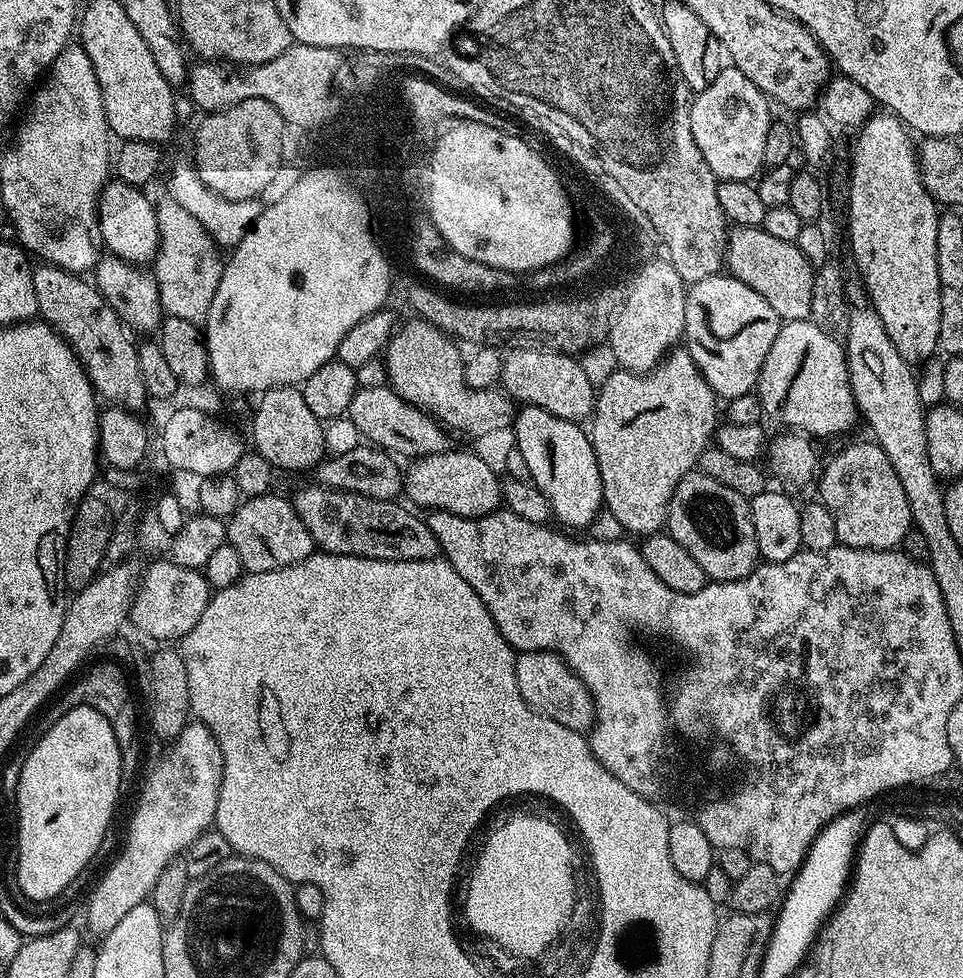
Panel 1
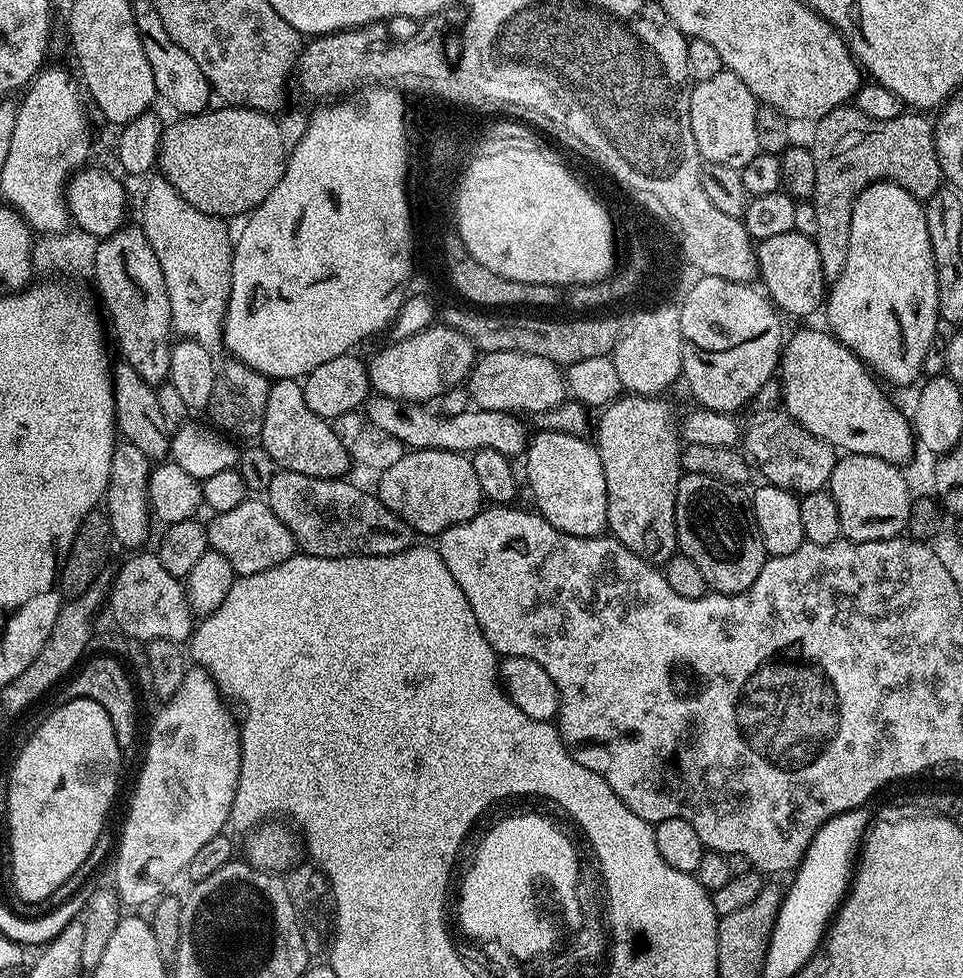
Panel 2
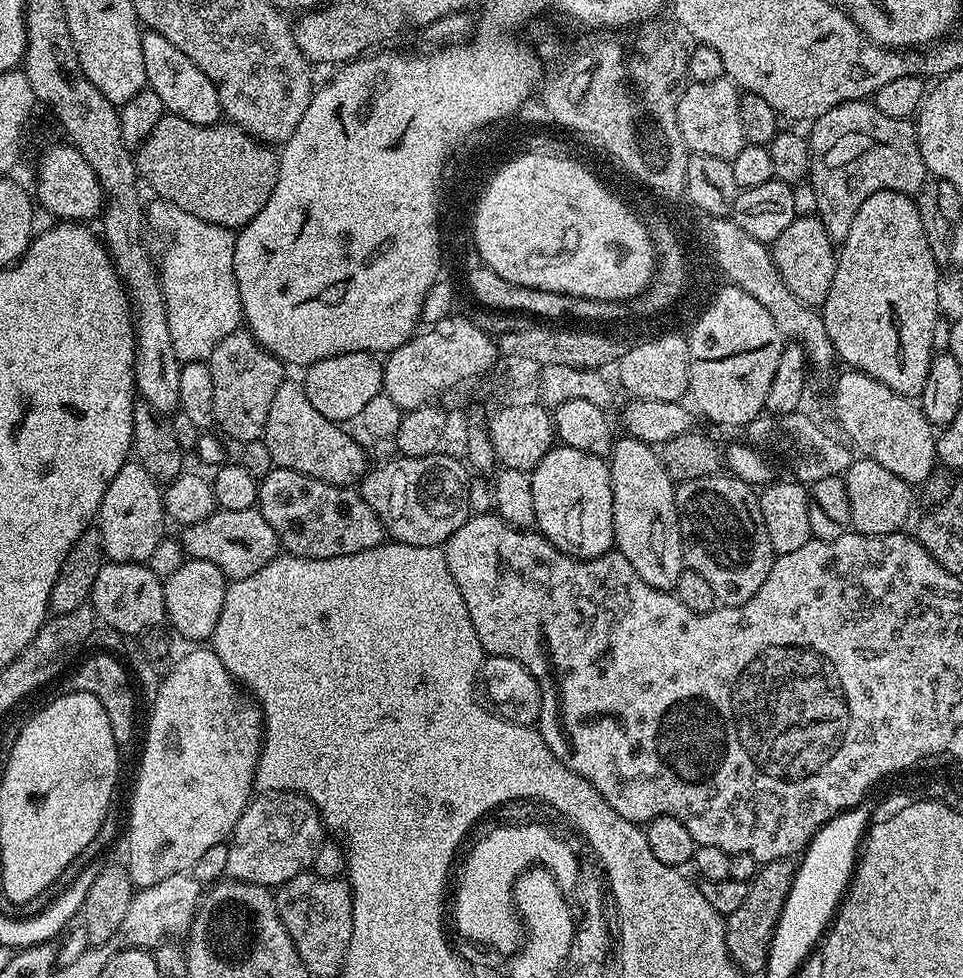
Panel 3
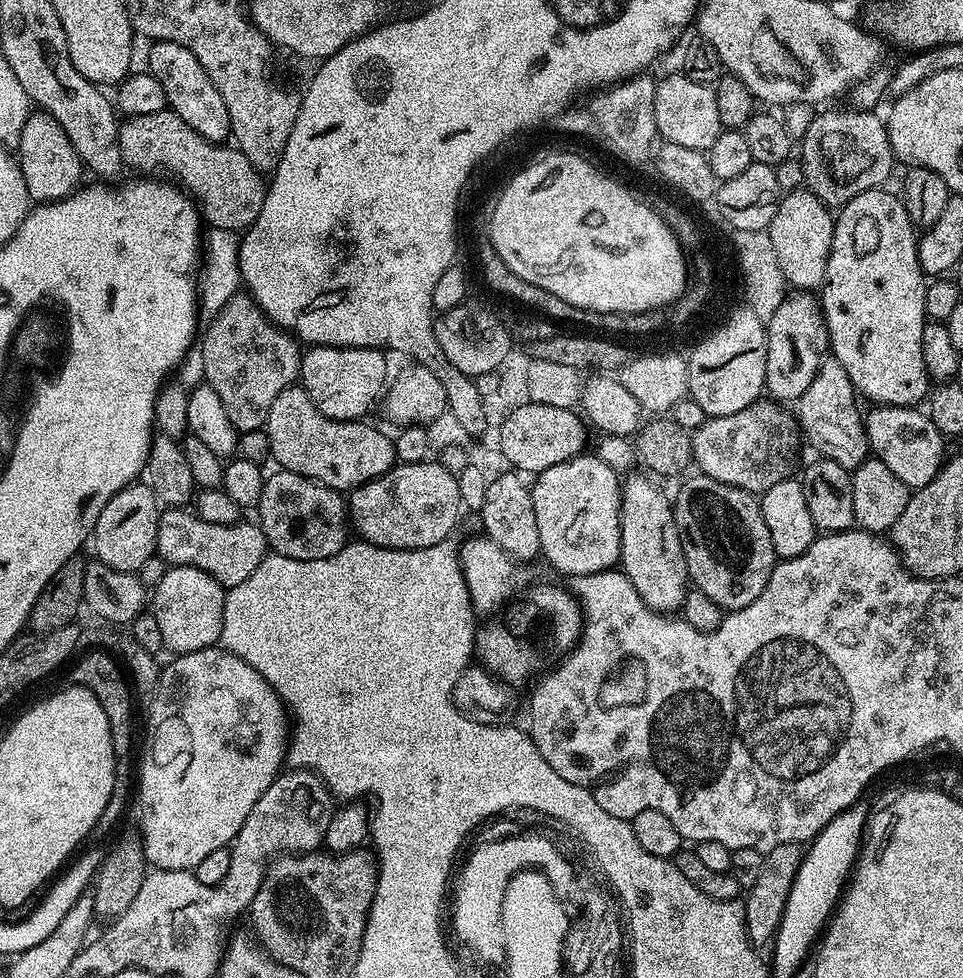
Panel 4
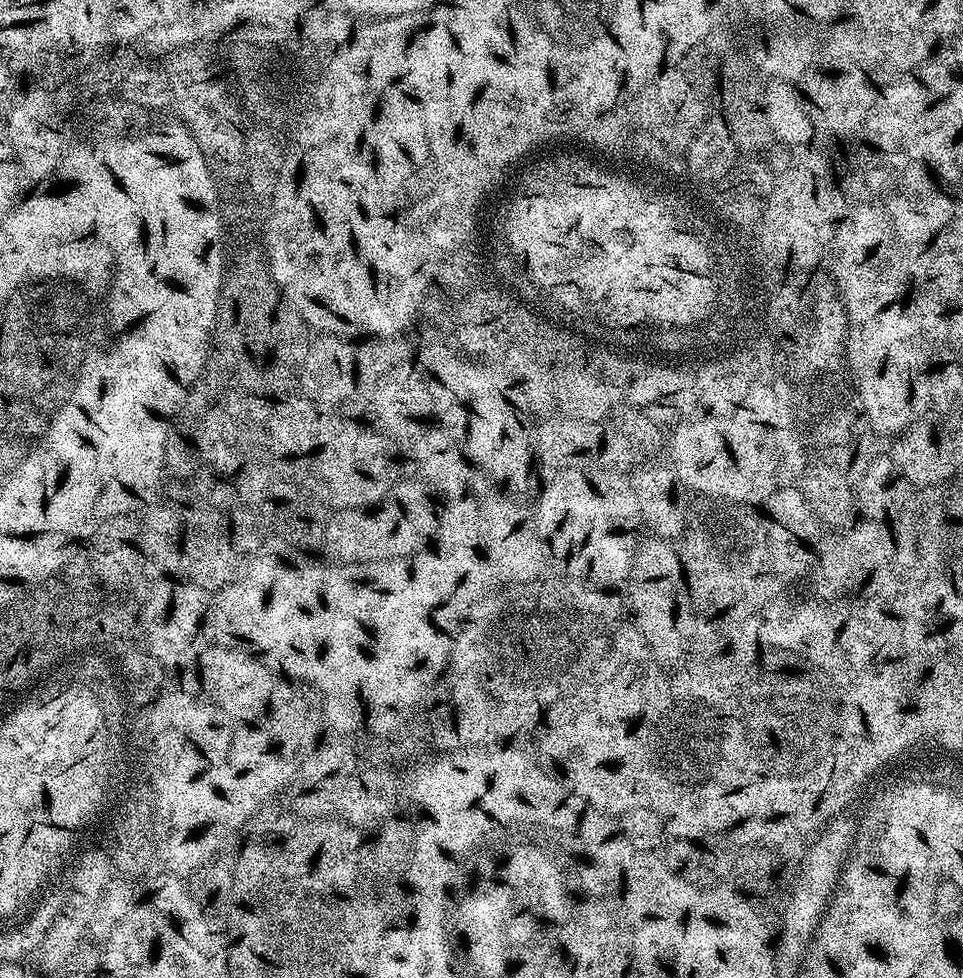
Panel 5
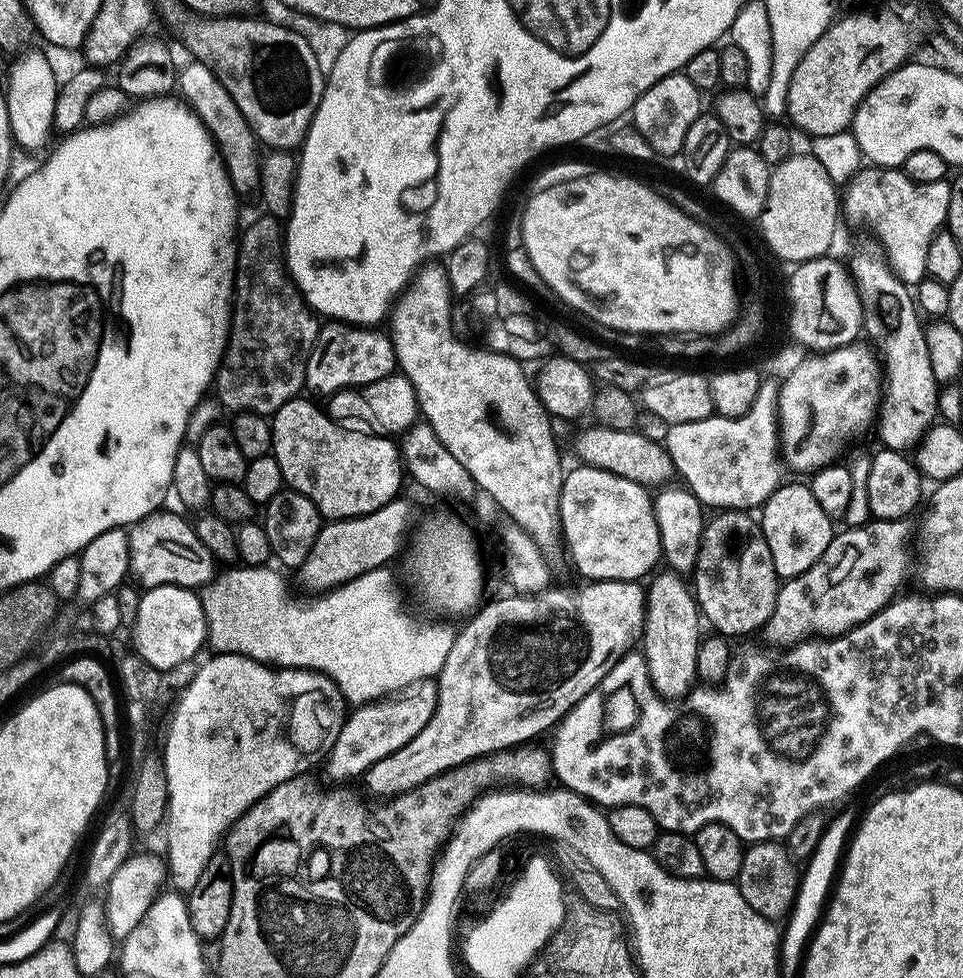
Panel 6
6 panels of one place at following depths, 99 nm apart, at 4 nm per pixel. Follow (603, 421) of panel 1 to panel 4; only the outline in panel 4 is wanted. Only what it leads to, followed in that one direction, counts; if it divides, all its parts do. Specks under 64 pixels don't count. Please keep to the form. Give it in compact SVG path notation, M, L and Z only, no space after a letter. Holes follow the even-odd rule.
M629 475L620 494L620 563L634 590L647 608L665 614L683 609L690 591L688 567L676 529L673 505L664 492L651 480L653 477Z

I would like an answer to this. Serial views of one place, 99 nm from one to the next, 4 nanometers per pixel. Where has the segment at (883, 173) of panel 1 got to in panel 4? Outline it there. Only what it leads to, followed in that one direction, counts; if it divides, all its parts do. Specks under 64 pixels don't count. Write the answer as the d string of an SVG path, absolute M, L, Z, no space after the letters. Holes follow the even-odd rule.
M871 188L870 190L866 190L862 194L858 194L854 198L850 198L850 202L846 202L844 207L839 209L835 213L834 216L834 234L832 235L832 245L830 246L830 258L828 259L828 265L826 266L826 274L824 275L824 283L818 292L818 299L820 301L820 306L824 310L824 321L826 322L826 326L828 327L828 342L830 345L831 355L838 362L842 362L842 370L846 370L846 374L849 375L850 382L853 384L855 390L863 399L865 400L873 400L871 403L876 406L883 406L885 404L889 404L890 406L898 406L899 408L911 408L913 406L919 405L921 402L920 399L927 397L930 392L930 379L928 377L928 372L926 366L923 364L923 356L922 356L922 334L923 328L926 323L926 317L924 314L924 290L926 287L926 275L923 269L920 268L920 260L919 260L919 247L918 247L918 232L914 227L912 220L908 217L908 211L906 210L906 206L904 205L903 199L899 195L896 196L892 192L884 192L888 190L881 190L880 188Z

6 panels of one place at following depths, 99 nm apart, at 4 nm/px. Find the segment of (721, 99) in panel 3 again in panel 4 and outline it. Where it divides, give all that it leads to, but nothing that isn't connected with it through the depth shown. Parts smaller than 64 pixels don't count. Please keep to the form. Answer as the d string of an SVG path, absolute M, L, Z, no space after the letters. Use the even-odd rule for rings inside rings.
M683 74L668 76L664 81L661 79L654 94L654 122L659 135L667 143L690 146L694 150L704 152L714 146L722 131L715 87L694 82Z

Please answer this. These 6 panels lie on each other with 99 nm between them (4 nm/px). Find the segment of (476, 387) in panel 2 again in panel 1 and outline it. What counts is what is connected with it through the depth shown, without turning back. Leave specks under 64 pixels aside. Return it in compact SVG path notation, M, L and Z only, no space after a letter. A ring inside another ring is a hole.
M539 348L511 349L503 357L500 382L505 395L513 401L545 409L555 417L582 422L595 409L596 386L583 373L579 359L569 353L542 351Z

